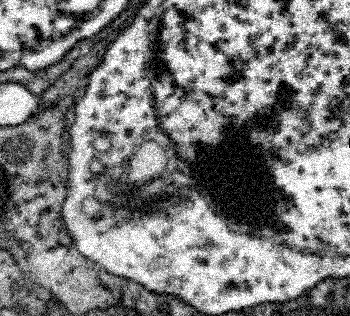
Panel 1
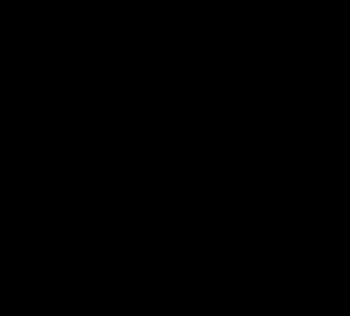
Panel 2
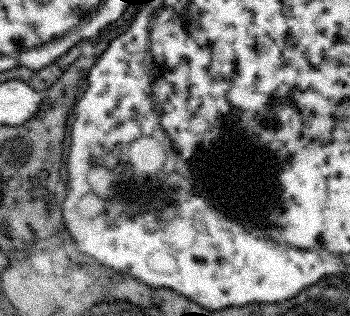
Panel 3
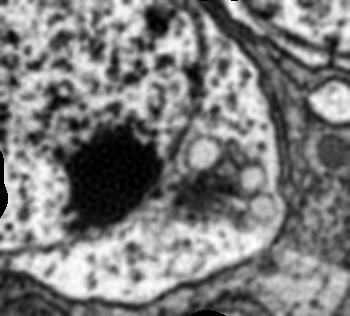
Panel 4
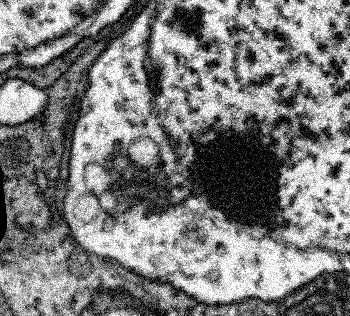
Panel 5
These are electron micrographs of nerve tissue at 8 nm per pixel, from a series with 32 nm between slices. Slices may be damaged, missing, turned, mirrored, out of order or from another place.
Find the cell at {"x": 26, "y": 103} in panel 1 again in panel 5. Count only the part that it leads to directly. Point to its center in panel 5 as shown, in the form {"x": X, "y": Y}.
{"x": 16, "y": 102}

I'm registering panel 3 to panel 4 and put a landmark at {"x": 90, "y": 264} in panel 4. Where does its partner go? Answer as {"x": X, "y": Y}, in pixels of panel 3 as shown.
{"x": 259, "y": 264}

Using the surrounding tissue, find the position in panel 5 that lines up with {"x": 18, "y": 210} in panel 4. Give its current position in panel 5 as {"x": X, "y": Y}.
{"x": 331, "y": 210}

